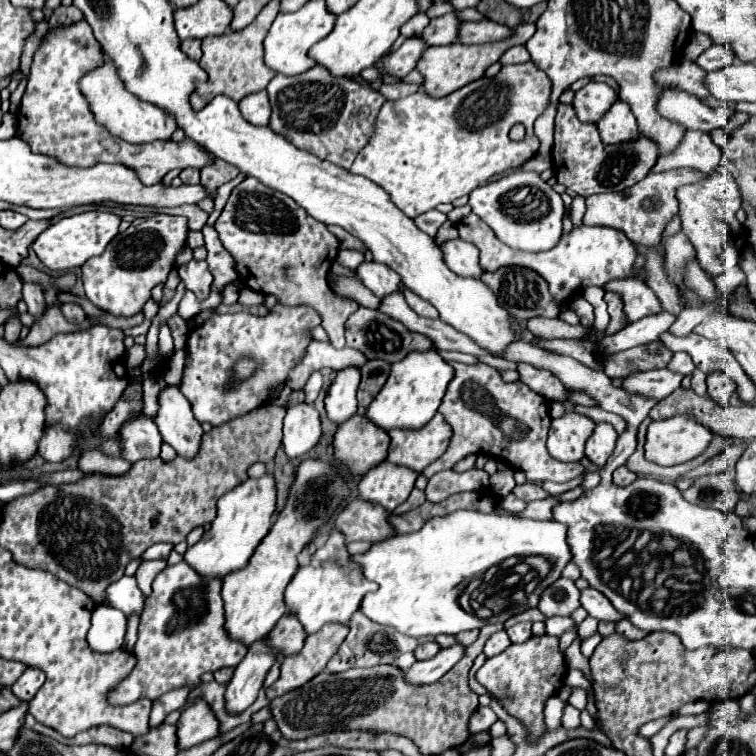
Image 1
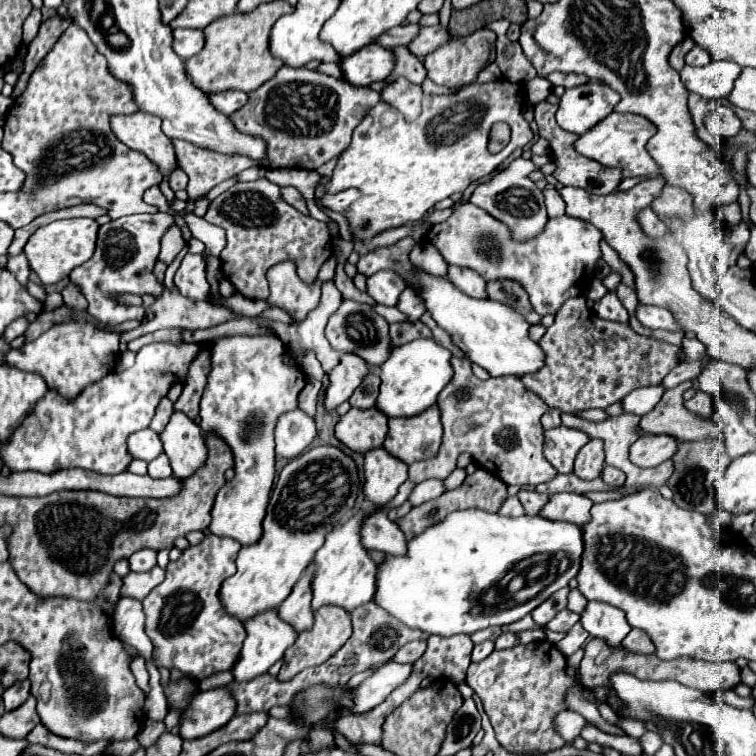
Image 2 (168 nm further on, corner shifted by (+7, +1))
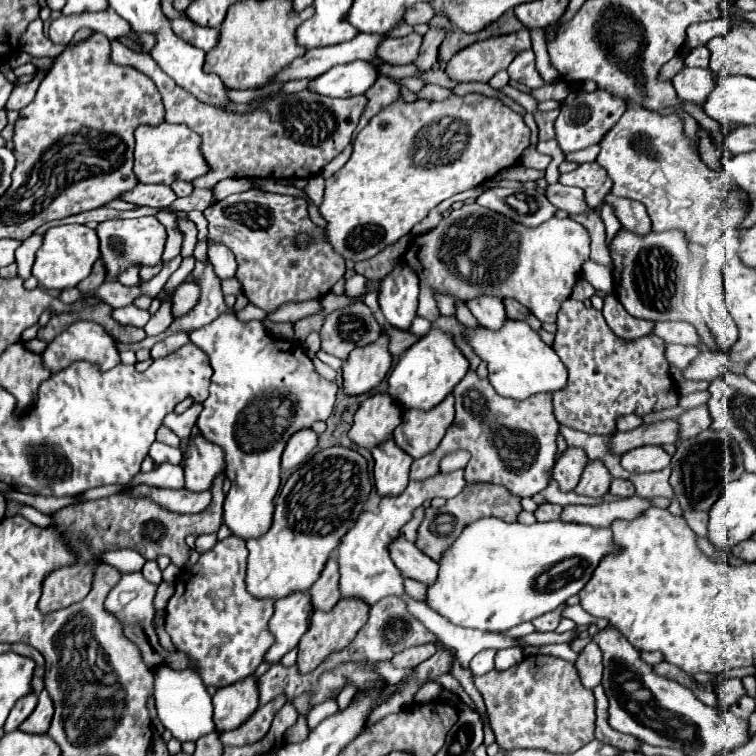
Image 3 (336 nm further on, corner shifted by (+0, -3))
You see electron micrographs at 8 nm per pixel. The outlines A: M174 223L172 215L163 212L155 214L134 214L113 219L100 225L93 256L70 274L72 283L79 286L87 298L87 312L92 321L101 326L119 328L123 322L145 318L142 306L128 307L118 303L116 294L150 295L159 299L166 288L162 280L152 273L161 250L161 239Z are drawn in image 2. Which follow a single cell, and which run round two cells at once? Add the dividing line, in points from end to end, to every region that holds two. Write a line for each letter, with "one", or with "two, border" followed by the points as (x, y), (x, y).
A: one

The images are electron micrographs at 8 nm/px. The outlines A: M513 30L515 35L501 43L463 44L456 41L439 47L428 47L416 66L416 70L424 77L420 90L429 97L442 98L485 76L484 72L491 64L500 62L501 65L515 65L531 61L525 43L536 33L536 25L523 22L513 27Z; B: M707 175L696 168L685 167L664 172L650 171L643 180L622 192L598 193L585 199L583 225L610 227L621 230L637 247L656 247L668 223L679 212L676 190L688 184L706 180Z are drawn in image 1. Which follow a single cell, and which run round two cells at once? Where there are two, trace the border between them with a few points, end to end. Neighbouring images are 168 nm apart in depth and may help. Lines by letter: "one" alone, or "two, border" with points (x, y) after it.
A: two, border (524, 45), (511, 45), (499, 56), (499, 61)
B: one

